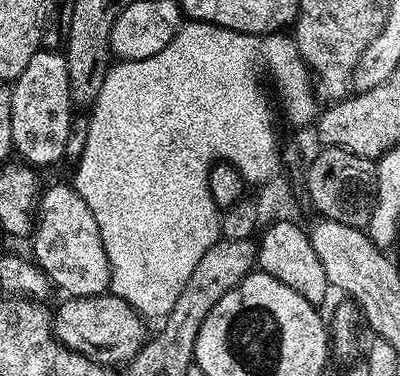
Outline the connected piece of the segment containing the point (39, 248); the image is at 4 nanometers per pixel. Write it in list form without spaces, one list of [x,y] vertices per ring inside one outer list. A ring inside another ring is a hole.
[[[72,185],[44,187],[39,203],[39,217],[31,235],[33,242],[32,261],[41,267],[42,272],[49,277],[50,283],[66,295],[74,298],[90,298],[109,290],[109,261],[103,248],[103,240],[99,236],[99,224],[95,224],[95,216],[91,216],[91,208],[87,208],[87,200],[79,196]]]

